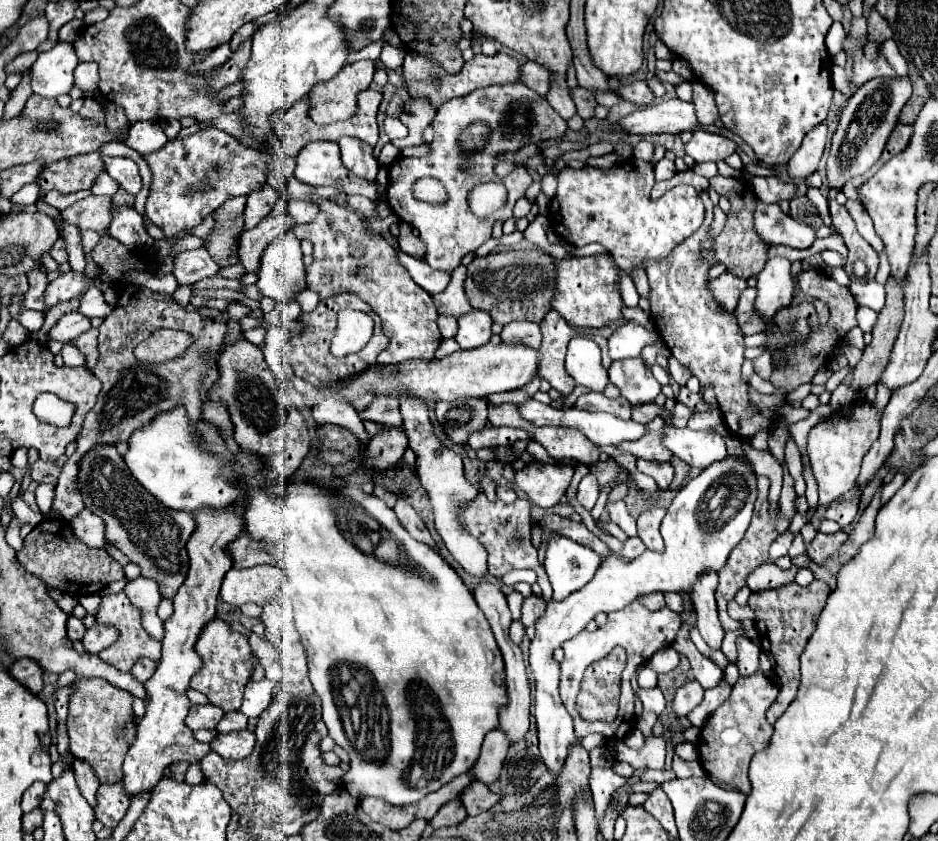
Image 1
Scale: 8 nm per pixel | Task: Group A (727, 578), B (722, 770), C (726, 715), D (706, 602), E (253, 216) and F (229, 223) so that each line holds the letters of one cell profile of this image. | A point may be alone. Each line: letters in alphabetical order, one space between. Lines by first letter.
A
B C
D
E
F

